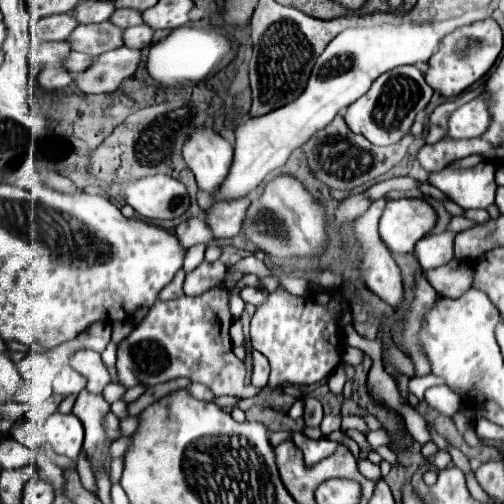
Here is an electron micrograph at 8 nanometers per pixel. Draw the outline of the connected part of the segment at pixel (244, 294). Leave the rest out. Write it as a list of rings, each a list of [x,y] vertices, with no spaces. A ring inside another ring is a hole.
[[[245,286],[245,288],[241,288],[239,296],[241,296],[241,300],[243,300],[243,302],[247,302],[247,304],[253,304],[253,306],[261,306],[261,304],[263,304],[263,300],[267,298],[267,296],[265,296],[261,290],[257,290],[257,288],[251,288],[251,286]]]

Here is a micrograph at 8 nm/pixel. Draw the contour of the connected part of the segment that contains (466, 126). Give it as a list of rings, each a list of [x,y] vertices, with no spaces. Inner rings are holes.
[[[475,98],[461,108],[457,108],[449,118],[449,136],[451,138],[475,138],[481,136],[489,126],[487,100]]]

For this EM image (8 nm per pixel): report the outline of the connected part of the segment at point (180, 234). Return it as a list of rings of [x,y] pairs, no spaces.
[[[189,218],[189,220],[181,222],[175,228],[175,234],[177,234],[177,240],[181,240],[181,244],[185,244],[185,248],[195,246],[199,242],[207,244],[213,240],[211,230],[207,228],[207,224],[201,218]]]

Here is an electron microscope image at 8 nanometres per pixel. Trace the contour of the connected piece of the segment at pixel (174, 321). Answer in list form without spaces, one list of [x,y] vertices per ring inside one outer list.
[[[227,272],[217,288],[201,296],[157,302],[117,348],[117,382],[123,388],[137,384],[155,386],[185,376],[211,388],[215,396],[239,394],[245,386],[245,364],[231,350],[229,328],[233,316],[229,312],[229,298],[243,276],[241,272]]]

